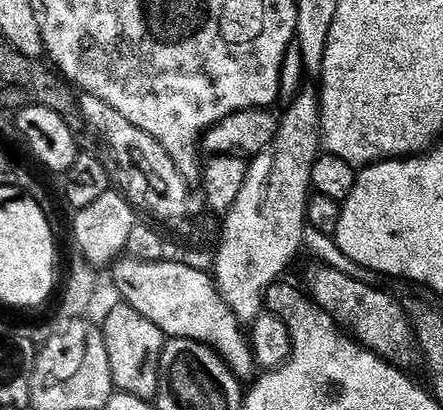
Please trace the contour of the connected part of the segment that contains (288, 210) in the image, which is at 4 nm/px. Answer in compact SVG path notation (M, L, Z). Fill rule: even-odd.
M309 82L303 83L293 97L292 104L287 108L281 120L279 118L275 133L280 135L278 154L274 160L274 168L266 168L262 160L254 156L245 169L243 186L239 190L242 196L232 208L234 212L227 220L226 236L220 262L212 262L212 276L220 276L224 303L232 304L230 310L242 326L250 326L258 315L264 312L267 289L279 281L285 274L286 268L303 249L303 233L307 227L307 205L310 197L310 172L321 151L320 145L320 96L319 87Z

